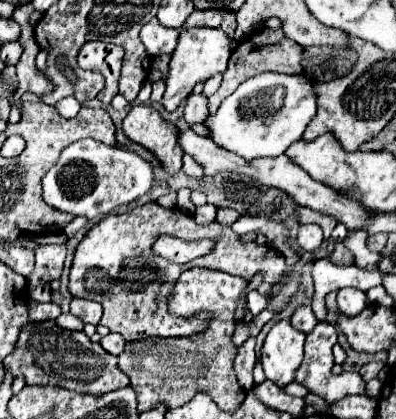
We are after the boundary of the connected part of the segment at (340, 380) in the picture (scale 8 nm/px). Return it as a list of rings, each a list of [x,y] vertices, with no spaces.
[[[322,321],[318,323],[312,333],[306,337],[306,345],[304,345],[304,361],[302,365],[298,367],[298,373],[294,375],[294,381],[308,387],[312,393],[328,399],[328,401],[336,401],[336,399],[342,399],[346,395],[366,395],[366,381],[360,377],[356,372],[344,372],[340,375],[334,375],[332,373],[332,367],[334,367],[334,355],[332,355],[332,347],[334,343],[338,341],[338,333],[334,329],[332,323],[328,321]]]

